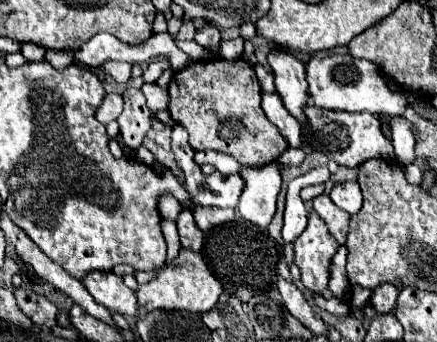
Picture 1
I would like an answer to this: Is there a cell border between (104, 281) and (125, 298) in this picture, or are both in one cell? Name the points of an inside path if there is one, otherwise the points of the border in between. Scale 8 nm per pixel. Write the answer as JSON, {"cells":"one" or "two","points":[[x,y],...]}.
{"cells":"one","points":[[111,288]]}

